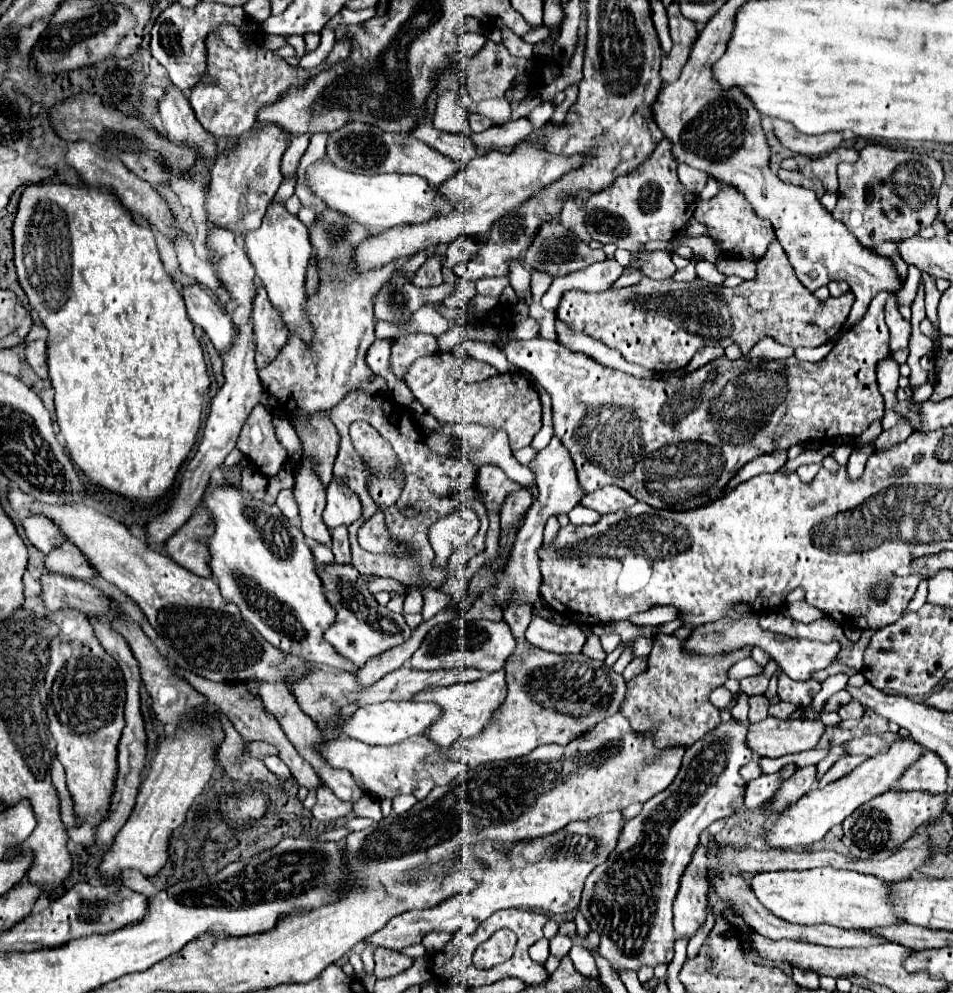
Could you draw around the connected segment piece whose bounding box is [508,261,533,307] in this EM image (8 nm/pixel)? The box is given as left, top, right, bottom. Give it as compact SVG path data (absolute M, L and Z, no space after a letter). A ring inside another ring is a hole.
M512 261L509 266L508 277L509 284L515 289L515 293L517 293L519 303L523 303L523 305L529 307L533 303L531 289L529 289L529 273L521 267L521 263Z

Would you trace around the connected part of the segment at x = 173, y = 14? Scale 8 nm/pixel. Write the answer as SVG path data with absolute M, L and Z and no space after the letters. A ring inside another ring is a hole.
M179 3L167 7L155 21L151 29L151 55L167 69L169 79L189 95L191 89L201 83L207 75L207 45L205 39L219 27L219 25L235 25L245 35L245 43L255 45L261 37L261 25L255 23L245 15L243 7L225 7L221 3L197 3L195 9L187 9ZM199 73L199 79L197 79Z

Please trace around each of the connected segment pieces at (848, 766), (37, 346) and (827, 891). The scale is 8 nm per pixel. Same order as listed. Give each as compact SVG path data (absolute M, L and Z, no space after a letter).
M847 755L847 757L843 757L843 759L839 759L823 777L821 777L821 781L819 781L819 787L825 787L827 783L833 783L833 781L837 781L839 777L843 777L843 775L847 775L847 773L851 773L861 761L865 761L867 757L865 755Z
M45 339L31 341L31 343L27 345L27 351L25 351L27 363L33 367L33 371L35 371L41 379L47 379L47 377L49 377L49 373L47 373L45 351L47 351L47 341L45 341Z
M821 867L813 871L755 873L751 877L751 889L755 897L775 917L797 925L829 923L843 929L869 929L877 925L899 923L889 905L887 885L889 883L873 875L839 871L831 867Z

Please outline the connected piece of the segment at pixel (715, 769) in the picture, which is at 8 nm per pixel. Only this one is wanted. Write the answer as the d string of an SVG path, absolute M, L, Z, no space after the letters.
M731 719L729 723L721 723L703 739L687 747L677 779L665 791L649 799L639 815L625 823L621 829L621 839L617 841L617 847L609 859L597 865L585 881L579 911L591 929L601 935L597 953L611 963L613 973L619 975L623 969L639 971L643 963L655 967L659 963L667 965L673 961L673 945L677 941L673 929L673 901L679 889L679 879L689 865L695 847L699 845L703 829L707 829L713 821L733 815L743 805L745 781L739 775L739 769L753 759L753 753L745 745L745 733L747 723Z

